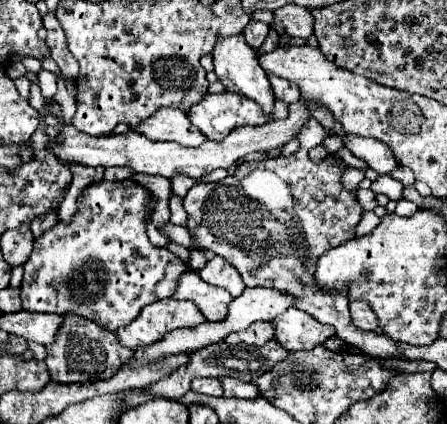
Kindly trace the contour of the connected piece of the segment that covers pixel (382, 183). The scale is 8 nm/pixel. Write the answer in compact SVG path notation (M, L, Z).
M387 173L379 175L373 183L373 193L385 193L391 201L403 199L403 191L405 191L405 185Z

